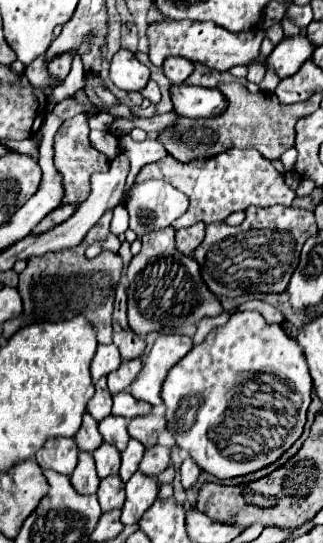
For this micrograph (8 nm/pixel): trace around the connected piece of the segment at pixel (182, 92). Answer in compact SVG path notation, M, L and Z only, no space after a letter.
M172 85L170 89L174 111L182 117L216 117L224 113L228 101L220 95L218 89L194 87L194 85Z

